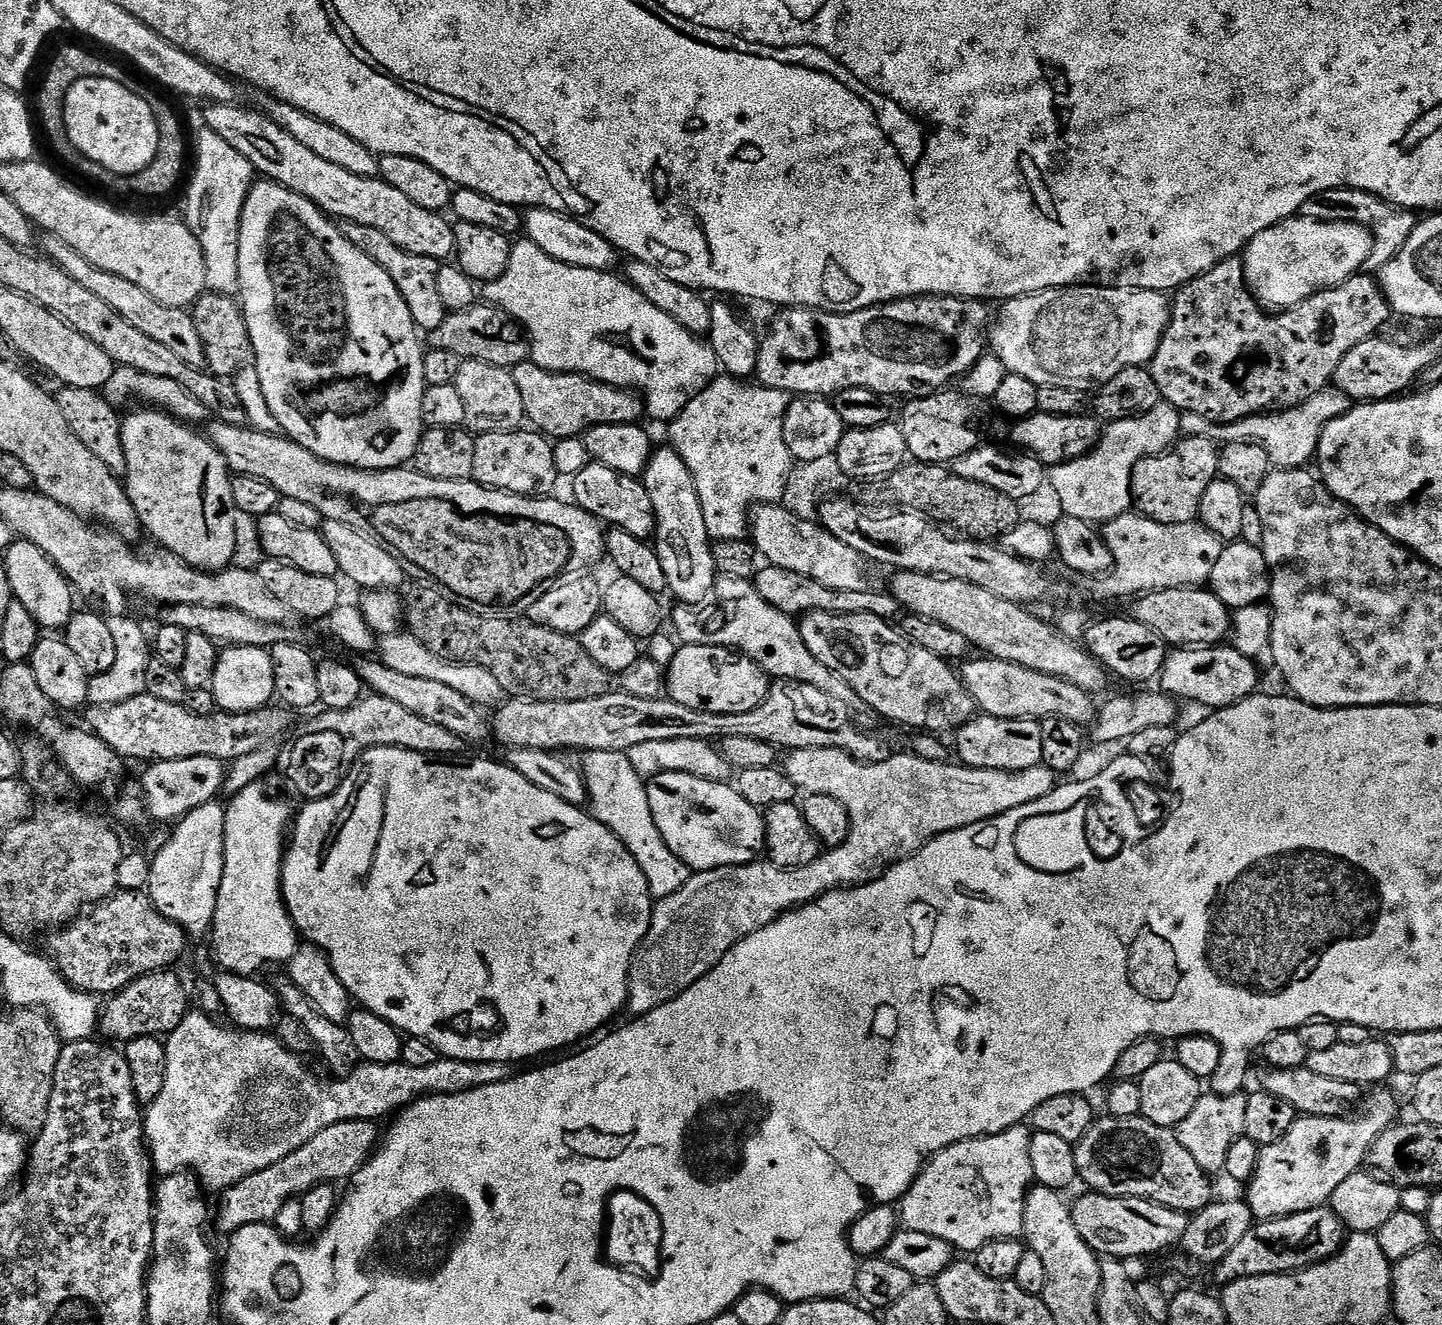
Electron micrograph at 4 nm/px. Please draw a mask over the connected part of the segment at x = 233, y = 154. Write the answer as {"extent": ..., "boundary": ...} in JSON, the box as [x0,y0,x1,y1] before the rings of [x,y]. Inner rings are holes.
{"extent":[192,130,254,250],"boundary":[[[207,130],[201,132],[201,152],[196,156],[196,173],[192,176],[192,200],[200,208],[213,208],[216,212],[201,218],[198,239],[206,250],[212,248],[234,250],[240,237],[239,217],[244,209],[248,191],[252,189],[254,183],[254,169],[249,160],[238,154],[234,146],[230,146],[230,142],[226,142],[213,132]]]}

